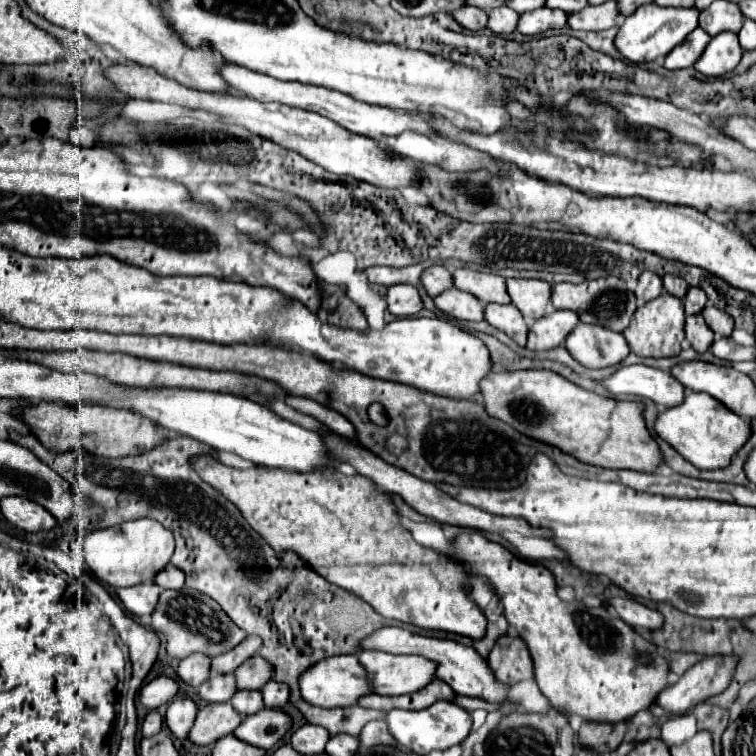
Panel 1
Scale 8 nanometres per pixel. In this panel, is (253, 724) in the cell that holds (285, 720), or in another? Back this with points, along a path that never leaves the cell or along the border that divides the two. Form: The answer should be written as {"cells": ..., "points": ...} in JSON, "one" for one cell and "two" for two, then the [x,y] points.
{"cells":"one","points":[[266,717]]}

